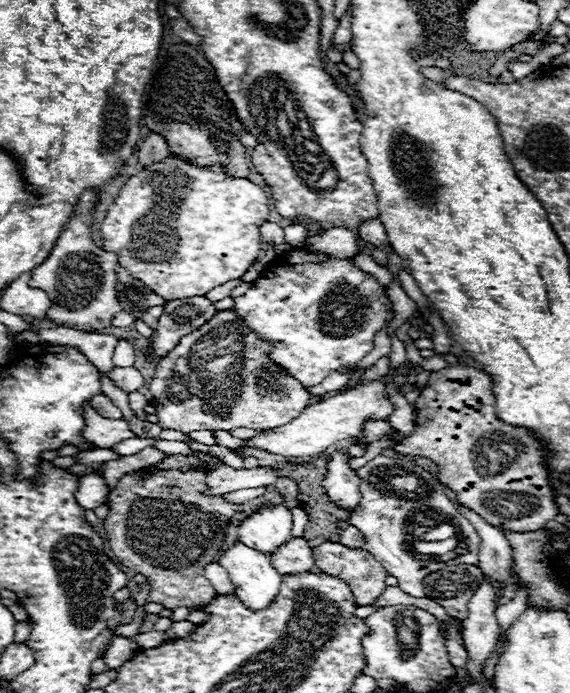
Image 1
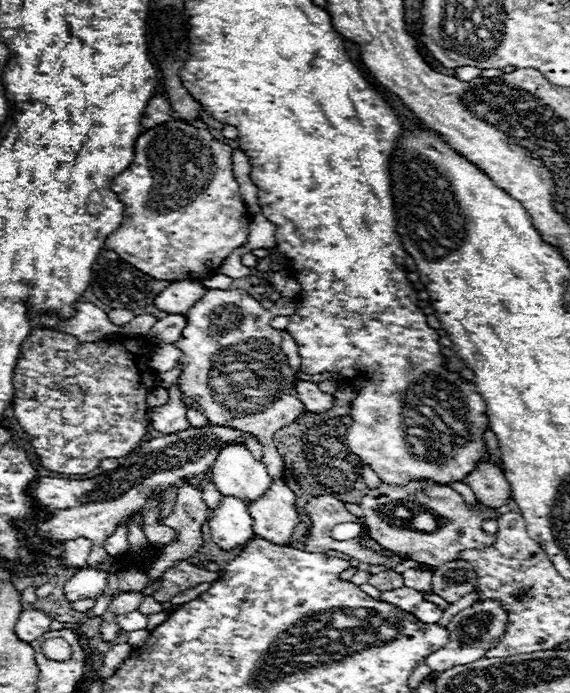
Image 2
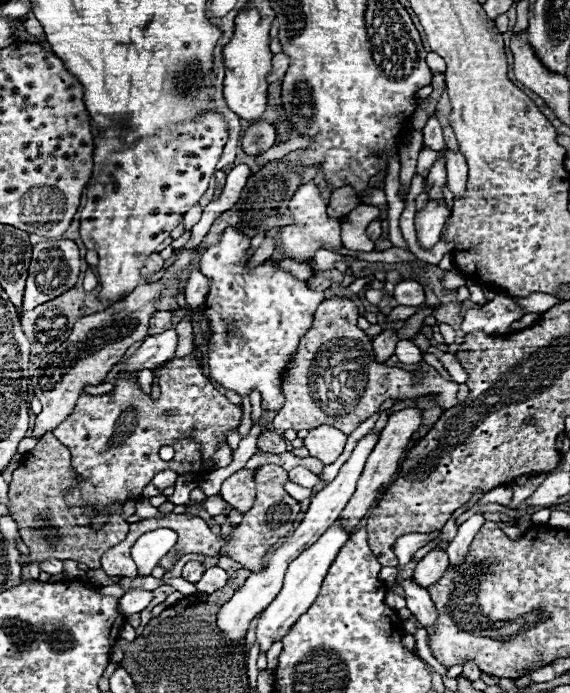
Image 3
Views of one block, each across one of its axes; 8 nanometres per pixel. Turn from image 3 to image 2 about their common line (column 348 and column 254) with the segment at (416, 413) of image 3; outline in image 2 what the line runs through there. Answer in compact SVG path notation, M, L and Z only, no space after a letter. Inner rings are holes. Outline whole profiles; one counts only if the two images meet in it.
M282 478L272 480L268 492L260 500L248 504L254 532L274 544L288 544L294 526L300 522L294 500L294 492Z

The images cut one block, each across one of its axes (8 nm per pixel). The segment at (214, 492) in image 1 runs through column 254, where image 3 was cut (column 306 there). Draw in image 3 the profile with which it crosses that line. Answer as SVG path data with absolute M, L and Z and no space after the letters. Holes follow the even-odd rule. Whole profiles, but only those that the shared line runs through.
M304 466L292 468L292 470L288 472L288 476L290 476L292 482L296 482L296 484L300 484L300 486L304 486L304 488L314 488L314 486L320 482L320 478L318 478L316 474L312 474L310 470L306 470Z

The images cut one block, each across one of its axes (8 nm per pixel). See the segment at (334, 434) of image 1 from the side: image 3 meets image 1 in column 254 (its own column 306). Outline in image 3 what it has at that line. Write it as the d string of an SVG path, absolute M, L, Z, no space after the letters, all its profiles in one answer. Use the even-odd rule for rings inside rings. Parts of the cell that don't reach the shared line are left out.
M326 424L312 428L304 438L304 446L310 450L310 456L322 460L324 464L332 464L342 454L344 444L346 444L346 434Z

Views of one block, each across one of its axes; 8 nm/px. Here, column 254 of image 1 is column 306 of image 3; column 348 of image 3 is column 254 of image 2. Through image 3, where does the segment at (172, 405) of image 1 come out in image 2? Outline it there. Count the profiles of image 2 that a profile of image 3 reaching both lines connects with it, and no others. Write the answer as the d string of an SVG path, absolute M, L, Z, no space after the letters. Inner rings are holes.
M206 288L204 296L186 312L188 324L176 346L184 352L180 362L184 370L180 374L180 388L184 392L184 402L196 406L212 424L224 424L242 432L260 436L262 442L272 442L276 430L284 424L292 424L304 414L304 404L294 394L296 374L288 366L288 358L282 352L280 330L270 326L272 314L260 306L244 290L212 290Z

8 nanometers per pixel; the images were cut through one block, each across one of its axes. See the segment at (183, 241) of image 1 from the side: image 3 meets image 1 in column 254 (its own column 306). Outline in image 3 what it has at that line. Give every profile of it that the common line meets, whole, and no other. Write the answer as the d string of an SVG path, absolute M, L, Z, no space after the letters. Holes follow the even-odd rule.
M308 182L296 190L294 198L290 200L290 212L296 222L292 226L284 226L278 234L278 240L280 240L278 252L282 258L294 258L298 262L308 262L316 250L324 248L324 244L334 246L334 248L342 246L342 240L340 240L340 224L342 222L328 218L326 208L328 208L328 204L322 198L320 188L314 182Z

